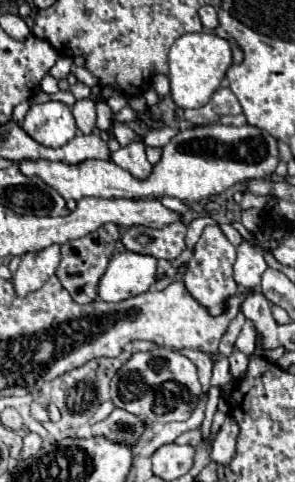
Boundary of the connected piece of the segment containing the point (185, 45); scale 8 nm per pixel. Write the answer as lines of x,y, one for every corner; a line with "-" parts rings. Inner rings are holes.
213,32
185,34
181,36
169,52
169,80
171,80
171,98
179,108
201,108
209,102
213,92
221,86
227,68
231,66
231,48
229,42
219,38

